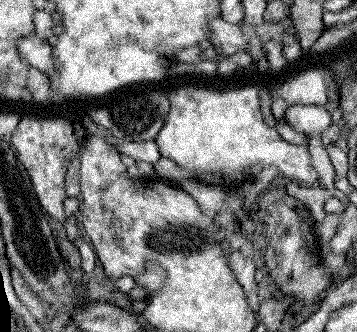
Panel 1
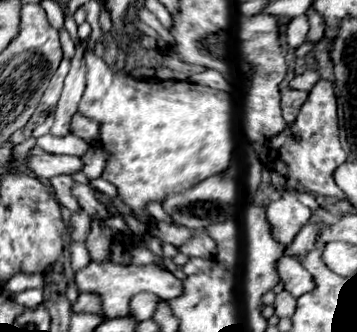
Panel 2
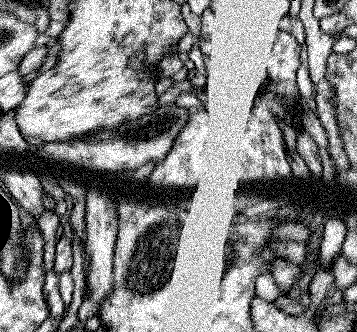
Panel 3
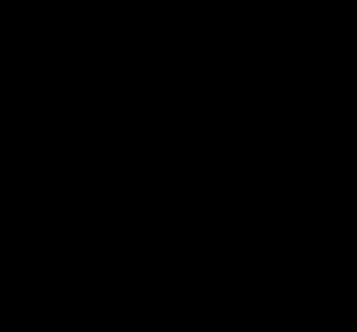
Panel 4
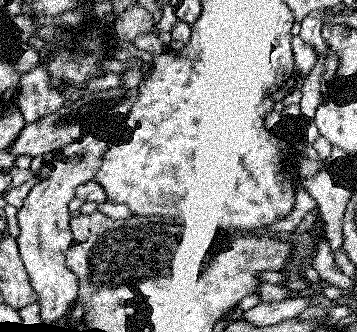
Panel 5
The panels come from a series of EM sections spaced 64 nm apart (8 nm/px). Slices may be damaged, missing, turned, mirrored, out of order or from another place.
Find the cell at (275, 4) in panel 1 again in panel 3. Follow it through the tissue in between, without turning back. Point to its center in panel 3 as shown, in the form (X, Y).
(296, 28)

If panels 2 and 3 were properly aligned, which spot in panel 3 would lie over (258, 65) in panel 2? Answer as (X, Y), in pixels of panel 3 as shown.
(91, 232)

